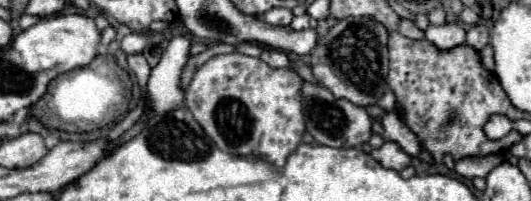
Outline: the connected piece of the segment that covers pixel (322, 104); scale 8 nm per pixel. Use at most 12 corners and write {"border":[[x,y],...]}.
{"border":[[304,81],[306,131],[320,145],[360,147],[372,117]]}

